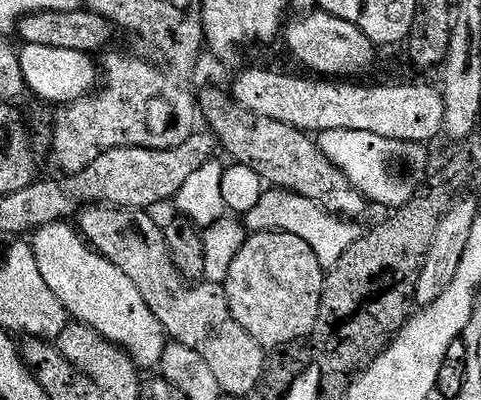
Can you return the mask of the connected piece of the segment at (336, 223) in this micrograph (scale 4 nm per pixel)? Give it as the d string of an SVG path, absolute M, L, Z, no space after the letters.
M271 187L263 191L260 202L252 206L252 210L244 213L244 220L250 227L251 233L255 232L287 232L296 234L296 238L308 242L312 246L312 254L320 262L323 270L329 270L344 258L344 254L357 242L360 235L359 226L355 221L334 216L328 210L324 210L316 202L304 198L295 192L285 192L283 188Z

